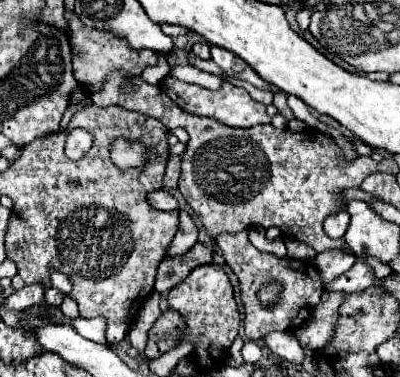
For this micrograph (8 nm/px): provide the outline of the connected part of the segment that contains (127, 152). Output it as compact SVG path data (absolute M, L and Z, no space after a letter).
M115 140L113 142L113 148L111 148L111 154L113 154L115 166L121 168L121 170L133 168L133 166L143 166L145 160L147 160L145 148L139 142Z

